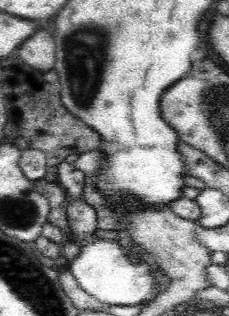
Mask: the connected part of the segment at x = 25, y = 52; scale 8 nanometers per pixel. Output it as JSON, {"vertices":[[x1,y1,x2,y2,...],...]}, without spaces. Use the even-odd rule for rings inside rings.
{"vertices":[[39,30,37,34,33,34,25,42,21,42,16,54,25,64,42,73,54,69,56,61,55,43,45,30]]}

